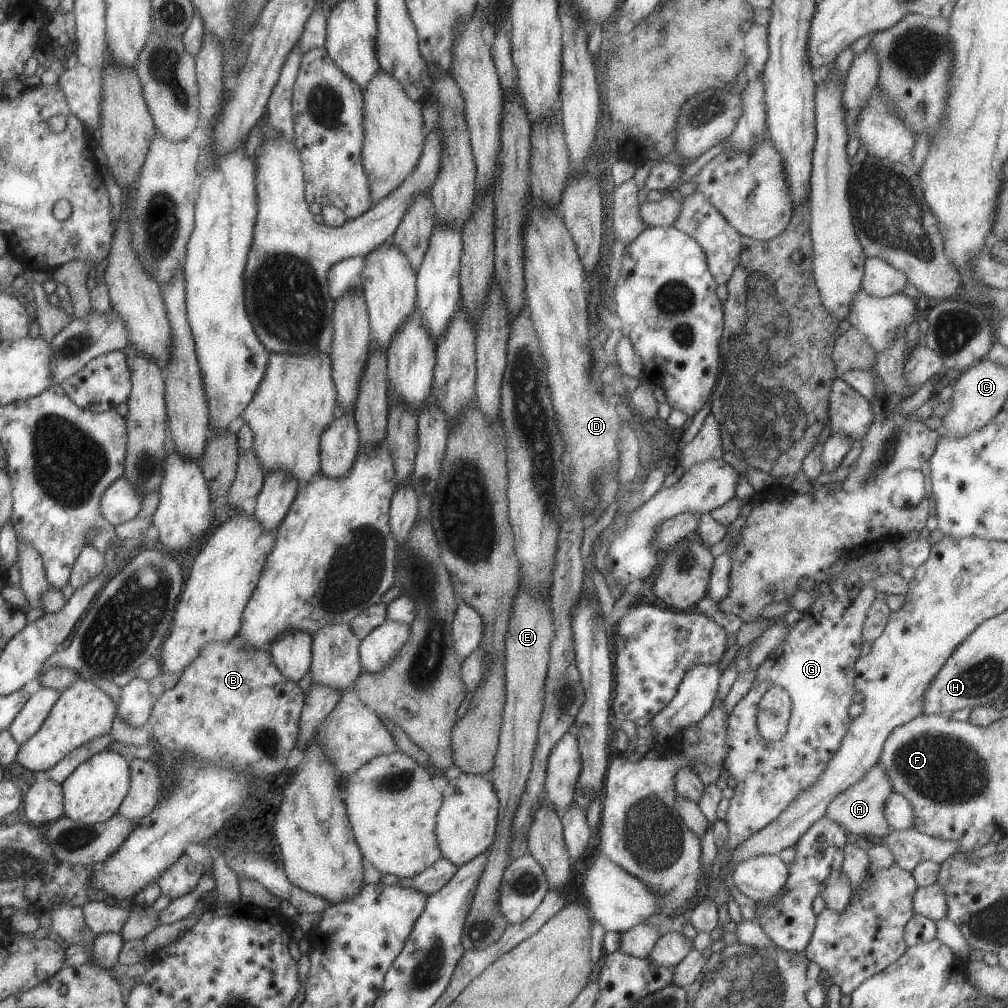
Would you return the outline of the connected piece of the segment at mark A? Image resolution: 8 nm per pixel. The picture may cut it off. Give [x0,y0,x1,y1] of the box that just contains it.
[824,763,893,838]

